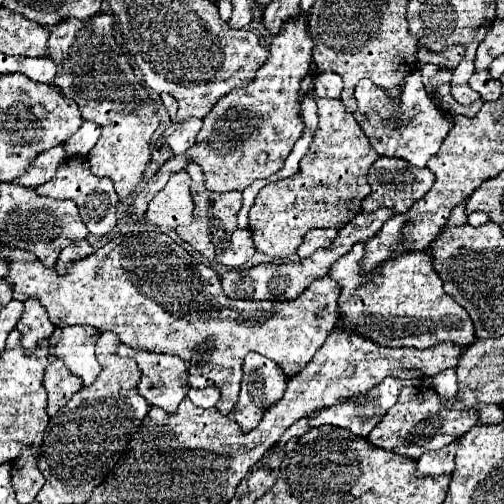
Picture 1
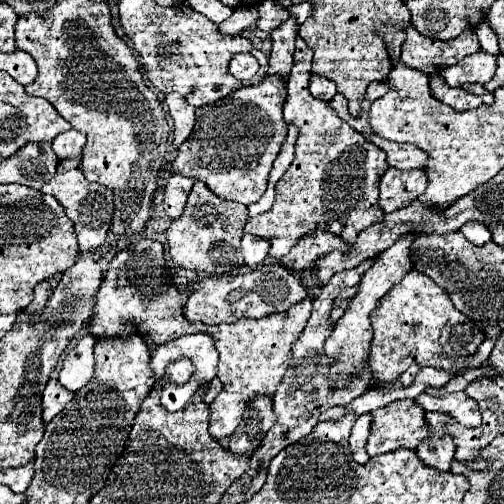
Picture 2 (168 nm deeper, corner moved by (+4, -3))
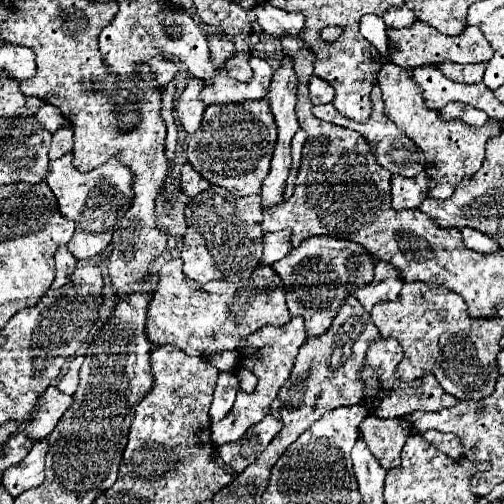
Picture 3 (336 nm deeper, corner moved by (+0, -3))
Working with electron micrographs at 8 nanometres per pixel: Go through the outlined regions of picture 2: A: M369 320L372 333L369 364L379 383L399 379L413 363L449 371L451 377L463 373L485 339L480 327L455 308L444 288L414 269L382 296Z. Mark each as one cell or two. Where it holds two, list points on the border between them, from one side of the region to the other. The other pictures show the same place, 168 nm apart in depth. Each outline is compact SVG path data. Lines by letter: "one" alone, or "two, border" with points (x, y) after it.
A: one

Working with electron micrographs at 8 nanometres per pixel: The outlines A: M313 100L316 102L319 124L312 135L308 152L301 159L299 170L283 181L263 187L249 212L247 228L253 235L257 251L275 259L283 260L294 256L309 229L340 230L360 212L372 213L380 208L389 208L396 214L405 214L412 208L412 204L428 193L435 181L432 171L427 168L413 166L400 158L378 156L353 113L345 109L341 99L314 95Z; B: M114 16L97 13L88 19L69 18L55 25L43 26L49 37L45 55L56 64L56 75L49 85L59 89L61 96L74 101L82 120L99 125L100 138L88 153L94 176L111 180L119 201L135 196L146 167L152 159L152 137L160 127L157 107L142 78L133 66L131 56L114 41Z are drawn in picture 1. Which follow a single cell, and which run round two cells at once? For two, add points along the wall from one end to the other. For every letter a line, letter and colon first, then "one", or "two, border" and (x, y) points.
A: two, border (379, 156), (367, 171), (366, 180), (370, 192), (361, 202), (362, 211)
B: one

